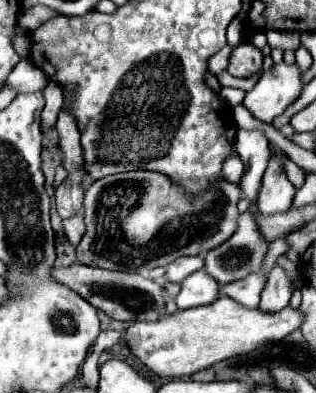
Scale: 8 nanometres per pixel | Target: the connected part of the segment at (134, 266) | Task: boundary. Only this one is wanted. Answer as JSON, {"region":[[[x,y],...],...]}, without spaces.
{"region":[[[136,170],[100,178],[92,182],[84,194],[84,222],[86,234],[76,246],[76,262],[106,270],[124,270],[124,272],[138,272],[146,276],[146,268],[152,270],[156,266],[168,266],[180,256],[194,256],[206,254],[208,250],[224,244],[234,232],[238,224],[238,188],[224,182],[216,184],[218,188],[208,190],[208,194],[194,198],[188,202],[176,186],[164,178],[164,174]]]}

